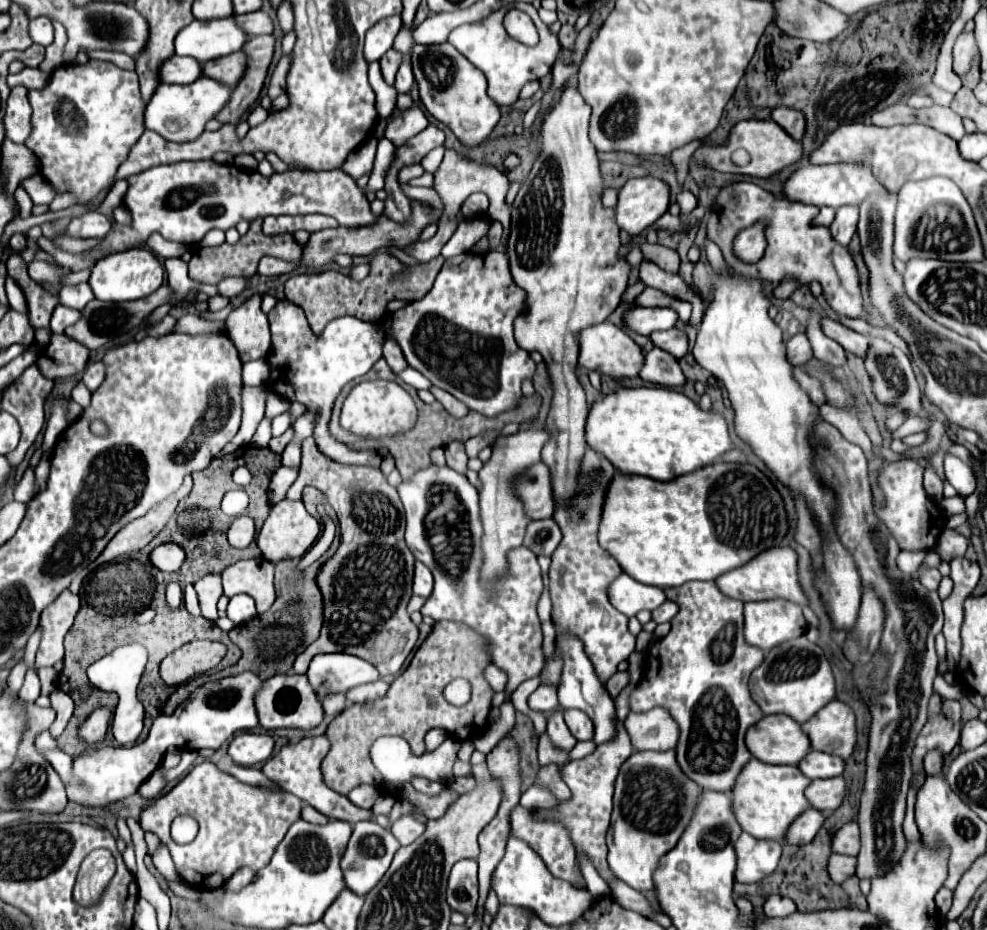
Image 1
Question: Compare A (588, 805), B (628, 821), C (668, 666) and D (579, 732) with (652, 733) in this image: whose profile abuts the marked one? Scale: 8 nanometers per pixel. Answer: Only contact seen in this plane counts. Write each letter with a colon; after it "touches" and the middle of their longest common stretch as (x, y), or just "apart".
A: touches (628, 735)
B: touches (654, 750)
C: touches (670, 715)
D: apart

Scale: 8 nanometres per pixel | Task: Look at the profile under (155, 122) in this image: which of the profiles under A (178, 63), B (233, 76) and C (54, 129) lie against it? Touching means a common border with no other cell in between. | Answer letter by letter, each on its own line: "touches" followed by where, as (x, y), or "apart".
A: touches (181, 84)
B: touches (216, 80)
C: touches (143, 116)

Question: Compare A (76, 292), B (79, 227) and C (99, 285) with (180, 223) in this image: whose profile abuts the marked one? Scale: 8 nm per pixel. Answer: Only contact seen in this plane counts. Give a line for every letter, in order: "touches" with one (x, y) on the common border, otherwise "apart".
A: apart
B: touches (111, 228)
C: touches (121, 251)

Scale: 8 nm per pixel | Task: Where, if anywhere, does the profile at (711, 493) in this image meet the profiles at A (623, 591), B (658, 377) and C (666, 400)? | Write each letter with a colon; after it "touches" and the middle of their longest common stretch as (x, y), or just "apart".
A: touches (640, 581)
B: apart
C: touches (667, 479)

